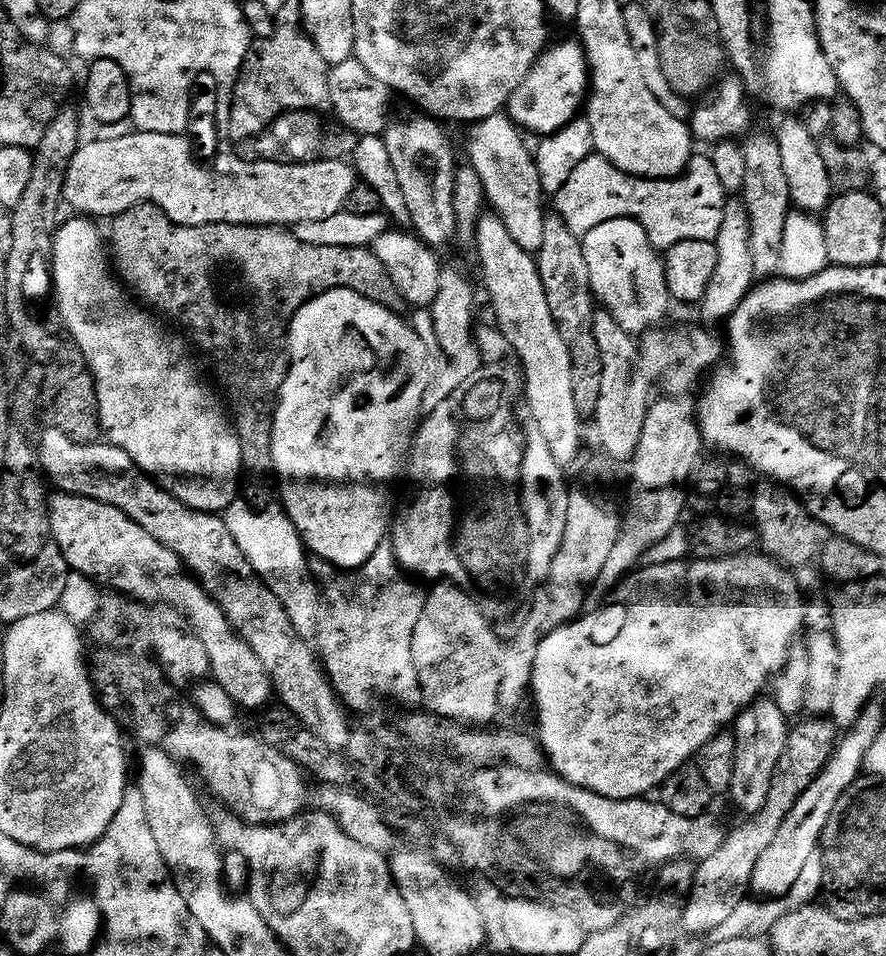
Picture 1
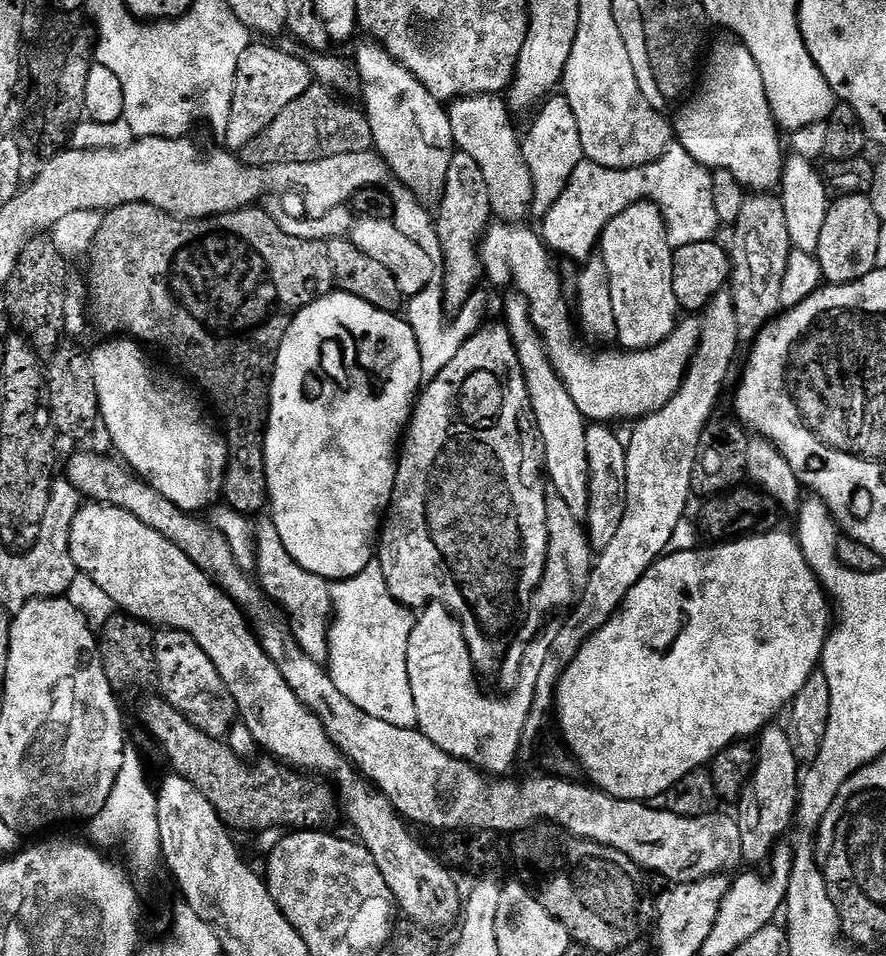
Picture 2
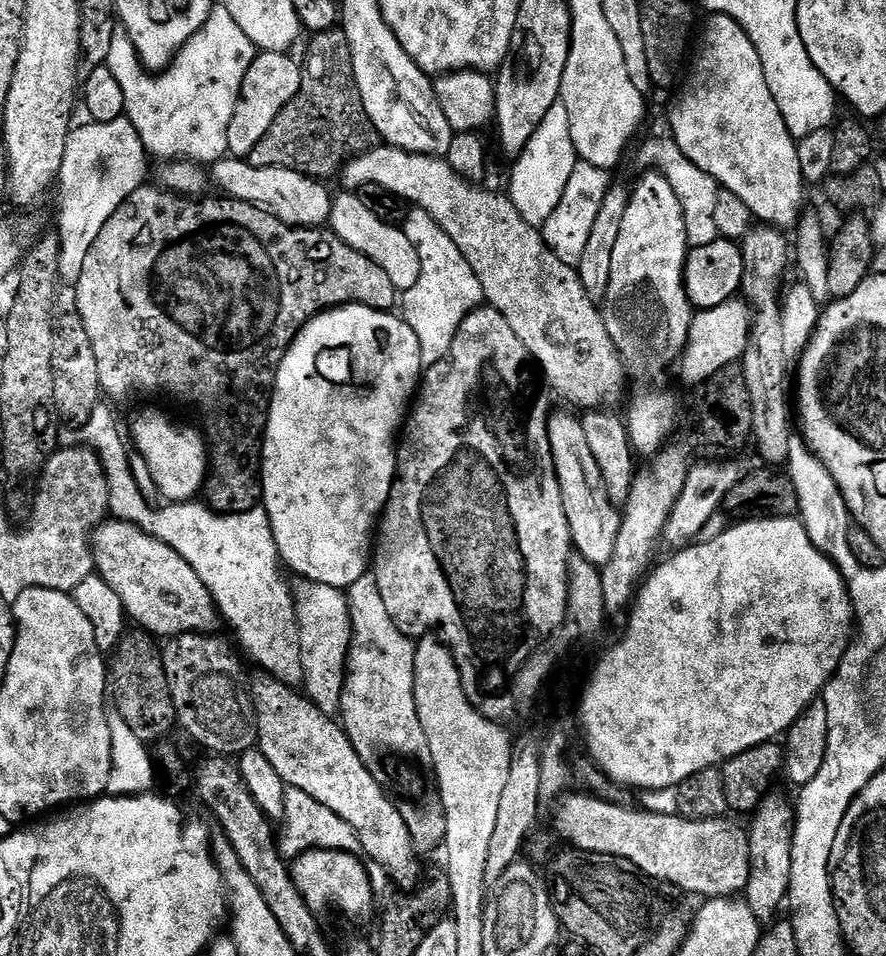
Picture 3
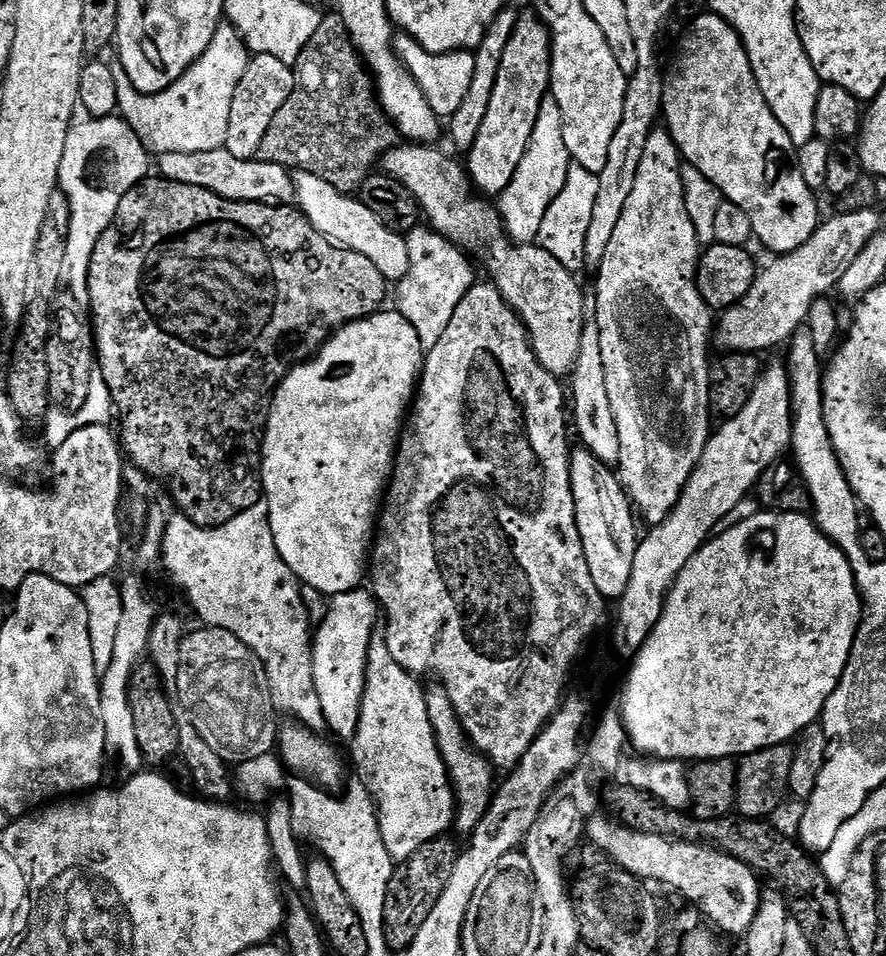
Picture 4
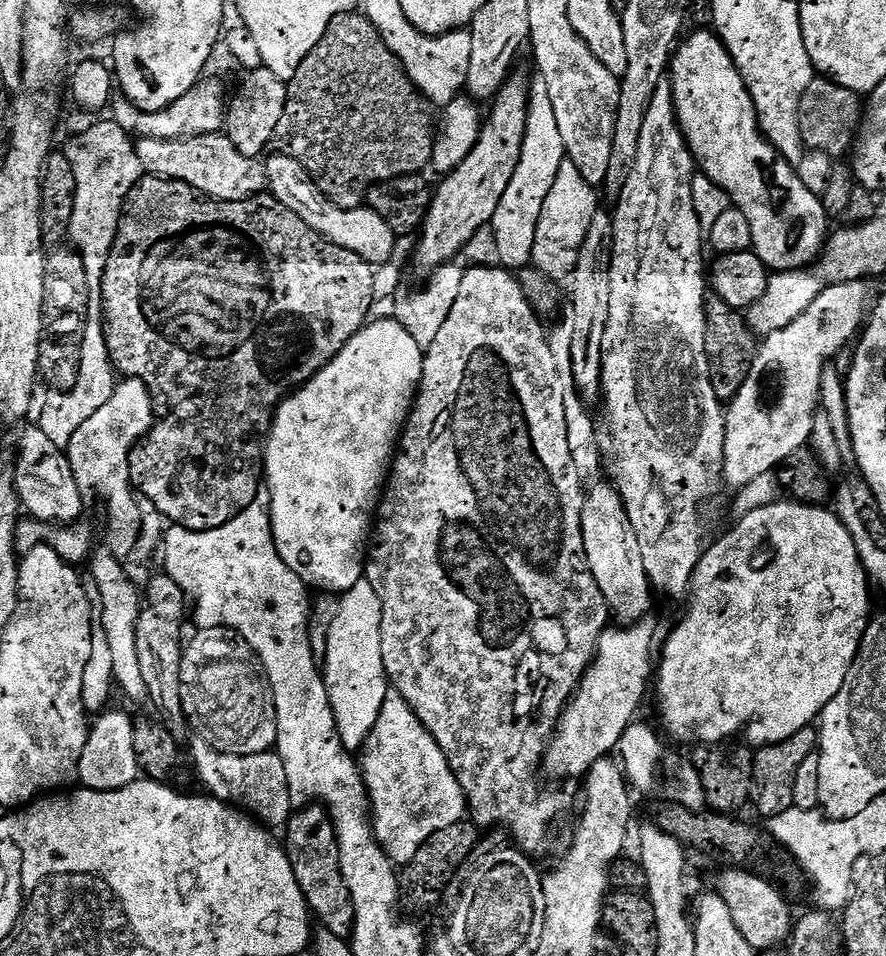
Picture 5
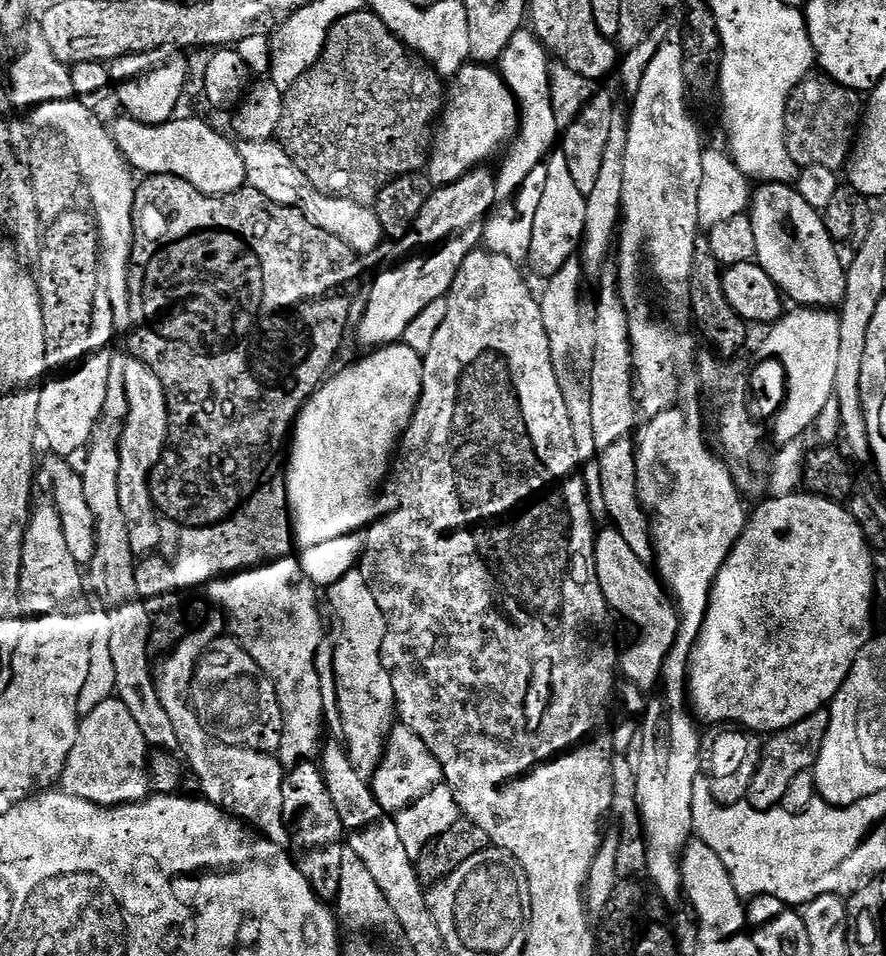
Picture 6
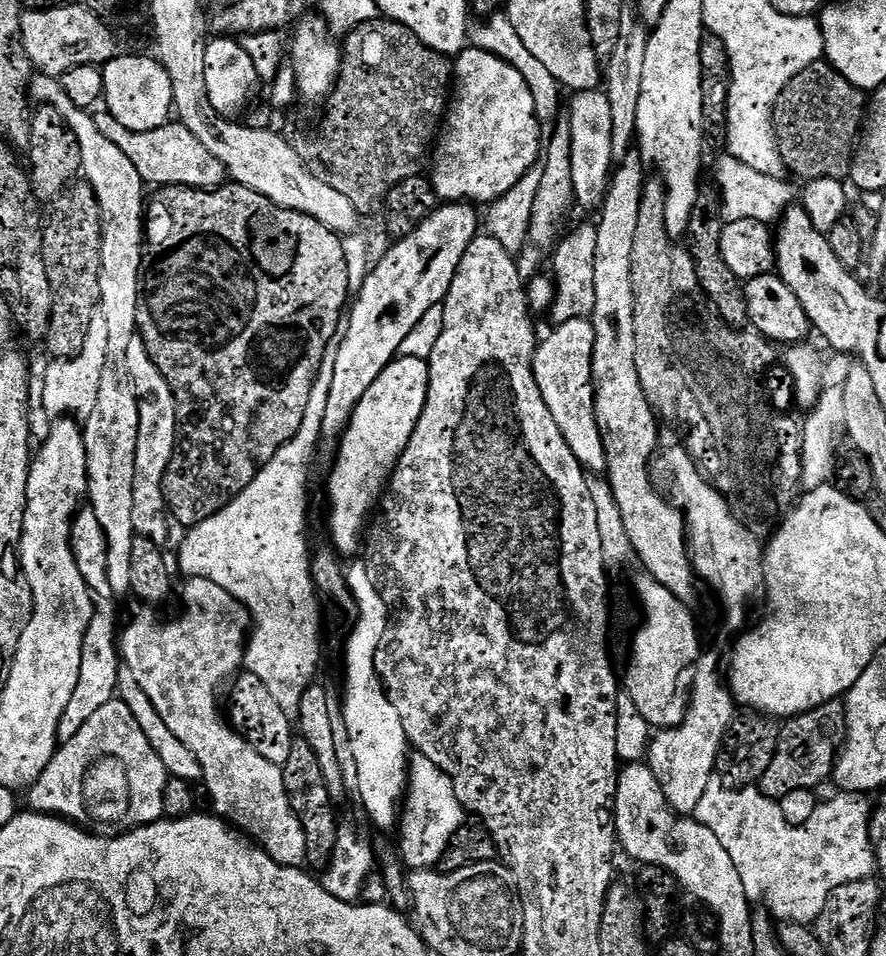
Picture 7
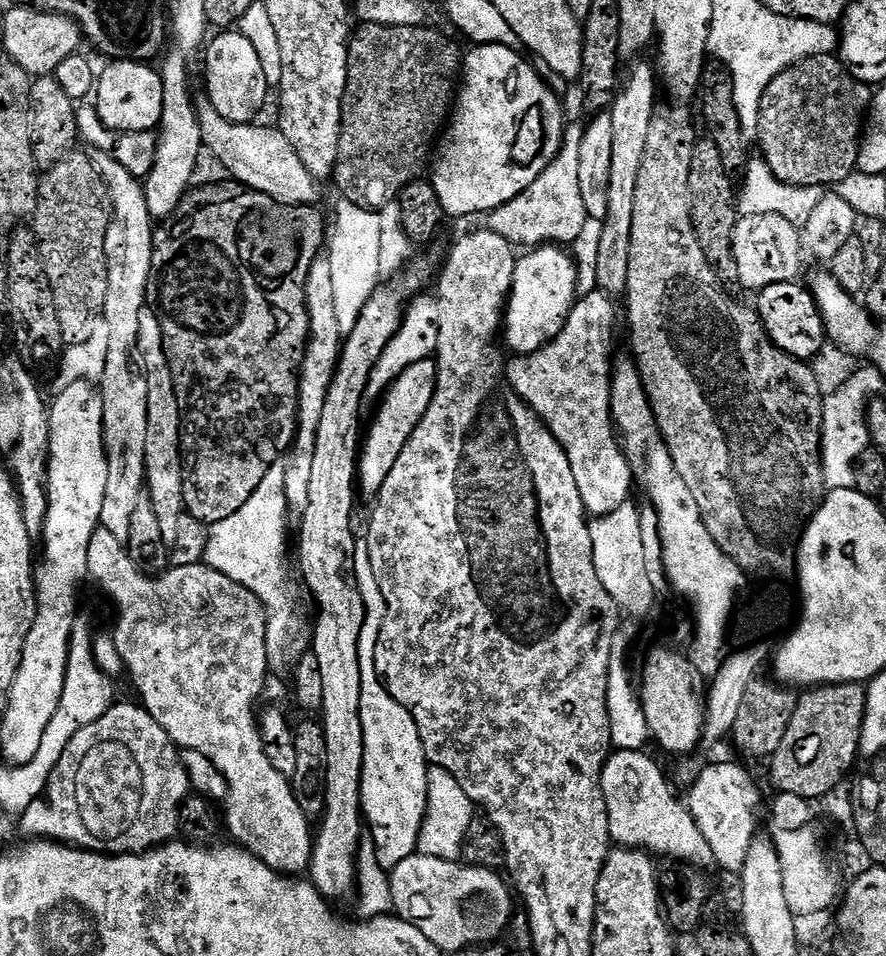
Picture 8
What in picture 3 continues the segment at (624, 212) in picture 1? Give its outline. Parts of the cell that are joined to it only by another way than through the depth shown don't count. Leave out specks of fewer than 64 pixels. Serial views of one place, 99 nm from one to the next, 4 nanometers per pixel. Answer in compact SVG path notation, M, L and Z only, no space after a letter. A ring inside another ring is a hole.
M671 138L646 141L640 148L640 156L644 159L645 169L661 172L666 182L674 186L674 194L678 194L678 202L682 202L682 214L688 231L688 247L707 246L709 242L717 240L718 226L714 223L714 206L718 203L718 194L722 189L716 179L706 174L706 170L698 170L698 166L694 166L694 162L690 162L690 158L682 154L676 141ZM578 162L574 166L574 174L570 174L570 182L566 182L566 194L562 194L562 202L558 202L558 210L550 214L544 224L542 235L544 241L550 246L566 266L579 269L582 262L582 250L586 250L586 241L590 238L590 229L594 226L594 218L598 216L598 209L602 206L602 198L606 196L614 180L610 178L609 169L590 166Z

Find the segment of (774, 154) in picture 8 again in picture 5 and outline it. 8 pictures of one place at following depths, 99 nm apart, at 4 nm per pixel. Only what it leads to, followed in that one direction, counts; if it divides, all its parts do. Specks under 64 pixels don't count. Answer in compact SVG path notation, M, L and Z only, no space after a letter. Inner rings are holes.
M815 77L799 104L799 132L805 147L809 151L826 153L833 160L845 157L855 145L863 113L864 106L859 93L838 86L824 77Z

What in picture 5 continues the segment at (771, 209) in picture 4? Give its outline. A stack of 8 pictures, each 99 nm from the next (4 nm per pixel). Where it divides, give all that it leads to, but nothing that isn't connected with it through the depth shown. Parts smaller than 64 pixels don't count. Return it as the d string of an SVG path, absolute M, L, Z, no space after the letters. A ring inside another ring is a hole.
M695 31L683 37L682 43L672 53L670 83L676 120L684 131L684 140L692 151L692 158L699 171L709 176L728 195L729 201L738 210L742 210L742 214L746 214L752 235L751 251L773 273L807 269L819 257L826 243L830 232L830 217L824 210L823 199L802 186L802 178L798 178L792 163L781 156L777 148L765 138L760 129L754 98L750 98L750 90L734 58L715 31Z

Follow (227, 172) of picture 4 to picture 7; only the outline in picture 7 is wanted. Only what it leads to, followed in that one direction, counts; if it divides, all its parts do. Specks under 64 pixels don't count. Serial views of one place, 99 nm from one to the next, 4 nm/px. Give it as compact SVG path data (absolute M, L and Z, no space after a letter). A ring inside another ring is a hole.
M106 110L97 111L95 117L98 130L106 134L106 138L110 138L110 142L114 142L114 146L118 146L122 154L130 158L130 162L134 162L134 170L138 170L145 185L211 190L225 183L224 163L214 158L214 154L210 154L210 150L206 150L206 146L202 146L202 142L198 142L198 138L194 138L194 134L190 134L190 130L186 130L184 124L169 122L158 130L131 132Z

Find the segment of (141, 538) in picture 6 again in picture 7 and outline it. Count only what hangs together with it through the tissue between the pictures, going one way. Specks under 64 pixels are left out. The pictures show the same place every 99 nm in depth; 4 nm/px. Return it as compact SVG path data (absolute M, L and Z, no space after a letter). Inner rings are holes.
M137 338L130 342L126 350L126 366L130 370L132 384L136 387L136 396L140 399L138 450L135 451L134 528L137 535L163 547L167 540L169 518L164 500L164 480L178 443L176 403L166 378L162 378L158 366L154 366L143 340Z

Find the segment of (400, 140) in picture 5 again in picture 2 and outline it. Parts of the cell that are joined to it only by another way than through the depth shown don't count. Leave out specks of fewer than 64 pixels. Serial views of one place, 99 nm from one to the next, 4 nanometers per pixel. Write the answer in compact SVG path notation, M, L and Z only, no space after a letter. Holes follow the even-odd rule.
M327 87L308 88L297 100L290 102L290 106L258 134L258 138L250 138L250 142L239 149L240 163L251 168L276 168L280 164L309 164L338 154L373 151L367 116L357 105L355 108L347 102Z

